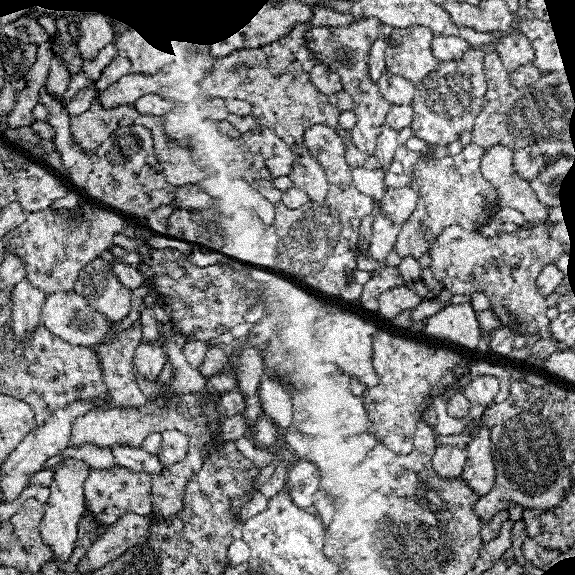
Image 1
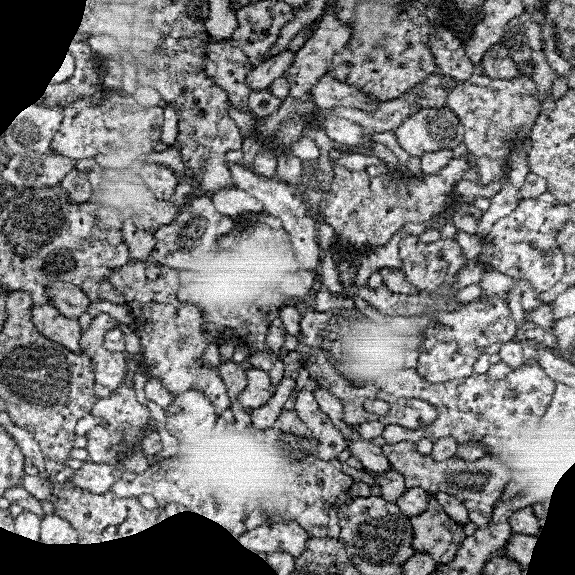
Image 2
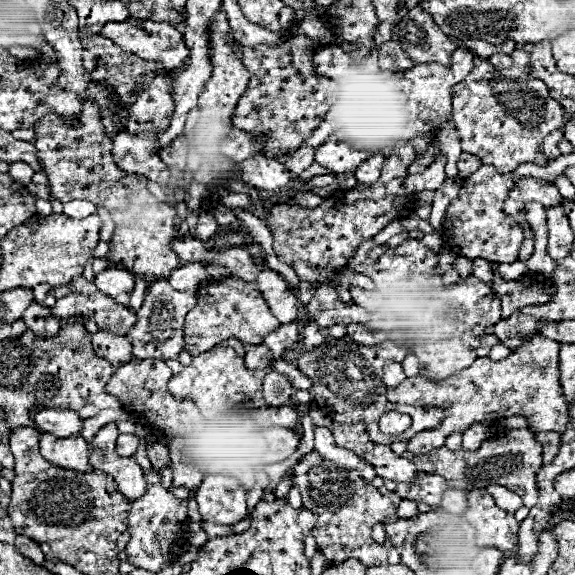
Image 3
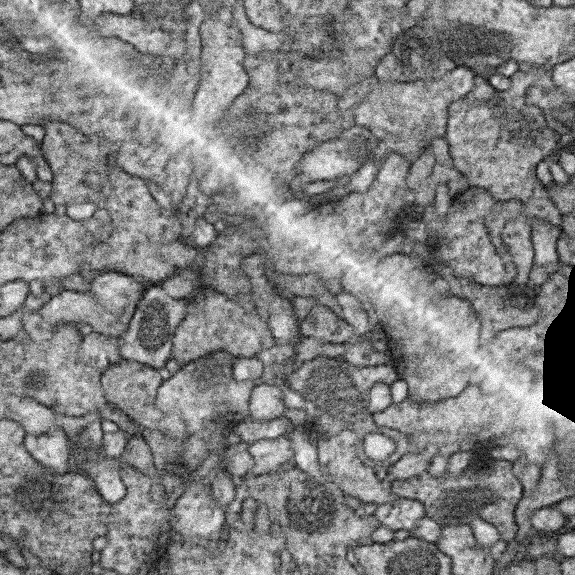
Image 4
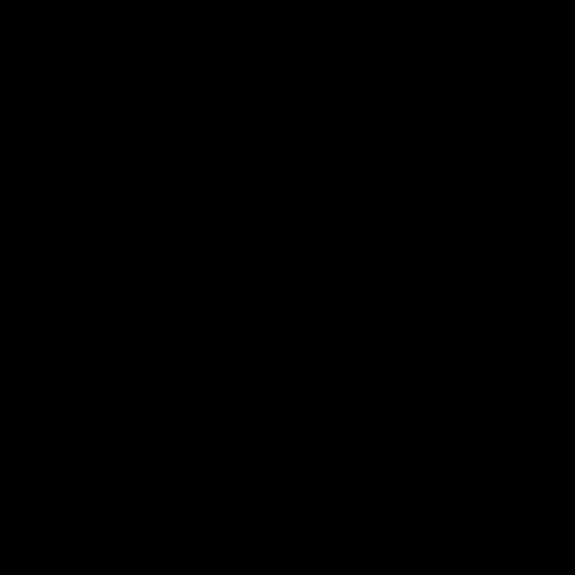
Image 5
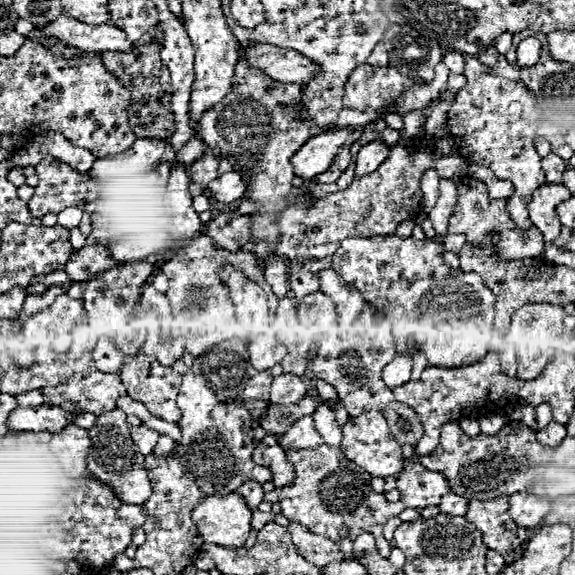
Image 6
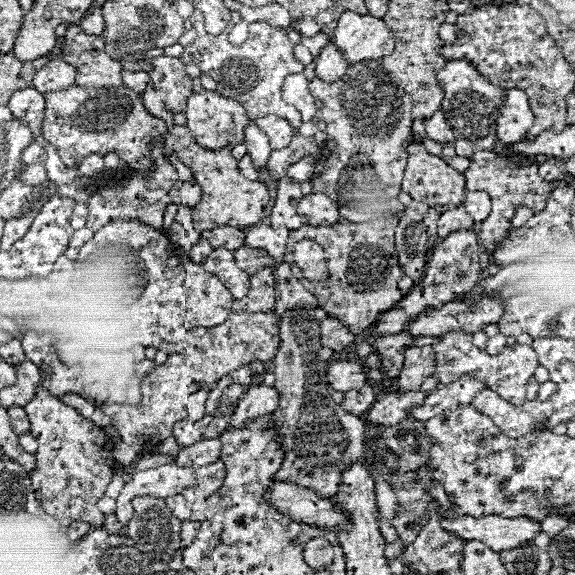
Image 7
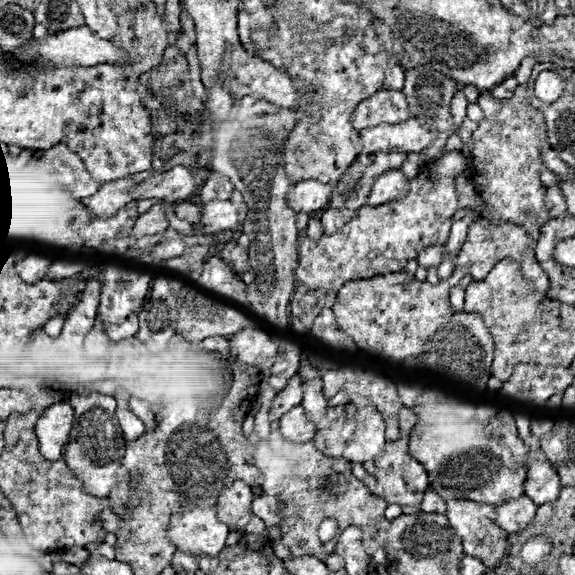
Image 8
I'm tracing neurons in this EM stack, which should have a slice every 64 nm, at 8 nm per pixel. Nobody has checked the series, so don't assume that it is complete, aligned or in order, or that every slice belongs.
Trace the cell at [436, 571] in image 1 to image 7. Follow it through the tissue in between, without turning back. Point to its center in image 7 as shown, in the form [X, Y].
[511, 179]

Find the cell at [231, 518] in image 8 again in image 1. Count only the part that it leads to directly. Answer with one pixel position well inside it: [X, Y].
[417, 359]

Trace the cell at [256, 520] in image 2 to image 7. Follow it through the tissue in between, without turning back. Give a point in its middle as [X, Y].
[276, 15]

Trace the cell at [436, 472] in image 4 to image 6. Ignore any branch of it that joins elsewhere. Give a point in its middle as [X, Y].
[471, 426]

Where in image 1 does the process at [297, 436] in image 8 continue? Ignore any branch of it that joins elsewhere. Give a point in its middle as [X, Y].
[393, 300]

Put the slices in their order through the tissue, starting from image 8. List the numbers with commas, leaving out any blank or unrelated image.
8, 7, 6, 4, 3, 2, 1

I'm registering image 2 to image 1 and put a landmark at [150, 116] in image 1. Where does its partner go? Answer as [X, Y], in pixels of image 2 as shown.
[558, 297]

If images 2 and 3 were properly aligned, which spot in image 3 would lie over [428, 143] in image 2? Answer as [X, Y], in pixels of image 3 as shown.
[356, 157]

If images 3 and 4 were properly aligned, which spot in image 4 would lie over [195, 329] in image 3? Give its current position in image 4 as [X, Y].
[187, 337]

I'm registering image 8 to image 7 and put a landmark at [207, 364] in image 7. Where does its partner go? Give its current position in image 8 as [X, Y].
[364, 235]

